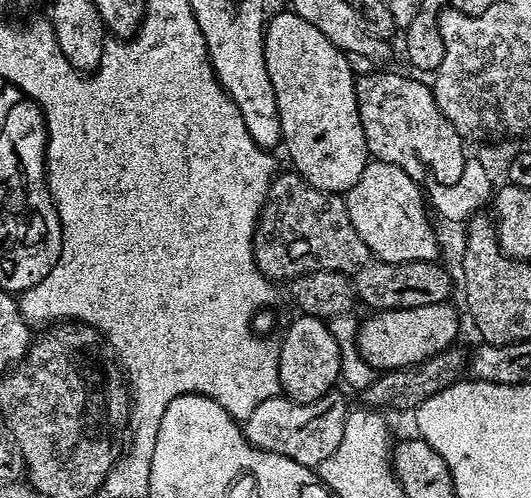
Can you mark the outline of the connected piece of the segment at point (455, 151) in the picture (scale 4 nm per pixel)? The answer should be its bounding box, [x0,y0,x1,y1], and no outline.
[356,69,466,183]

